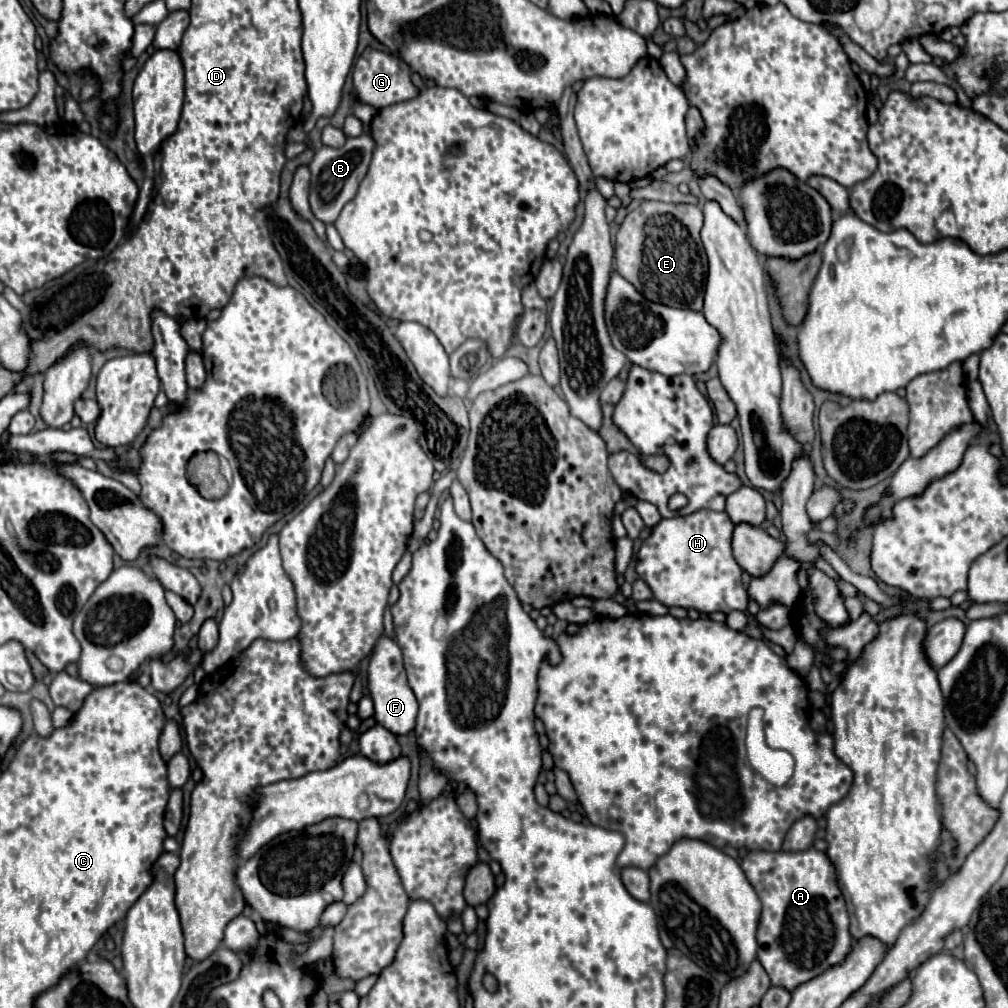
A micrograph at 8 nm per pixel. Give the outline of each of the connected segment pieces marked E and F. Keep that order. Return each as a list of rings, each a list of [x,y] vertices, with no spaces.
[[[644,200],[638,208],[630,210],[616,234],[616,270],[636,286],[640,294],[644,294],[652,302],[660,302],[674,308],[690,308],[702,310],[704,284],[708,272],[706,252],[700,242],[702,228],[702,210],[696,204],[666,204]]]
[[[382,634],[378,638],[378,642],[374,646],[374,654],[370,656],[368,690],[370,690],[370,698],[374,700],[374,718],[378,724],[382,724],[384,728],[388,728],[394,734],[408,734],[414,730],[418,702],[406,680],[406,670],[402,664],[402,650],[386,634]]]

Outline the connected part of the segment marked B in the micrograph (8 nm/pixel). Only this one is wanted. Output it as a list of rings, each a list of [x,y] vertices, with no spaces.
[[[364,124],[364,130],[360,136],[356,138],[346,138],[344,146],[340,148],[328,148],[322,146],[312,162],[310,162],[310,172],[312,172],[312,182],[310,182],[310,206],[312,212],[318,220],[322,220],[324,224],[334,222],[340,214],[340,210],[344,208],[346,202],[350,202],[362,182],[362,178],[368,172],[370,160],[372,160],[372,152],[376,148],[376,142],[372,138],[372,124]]]

